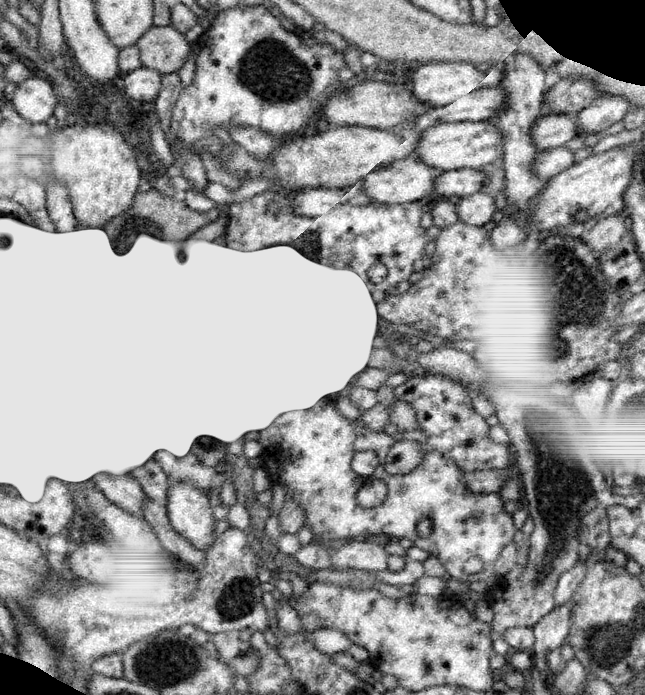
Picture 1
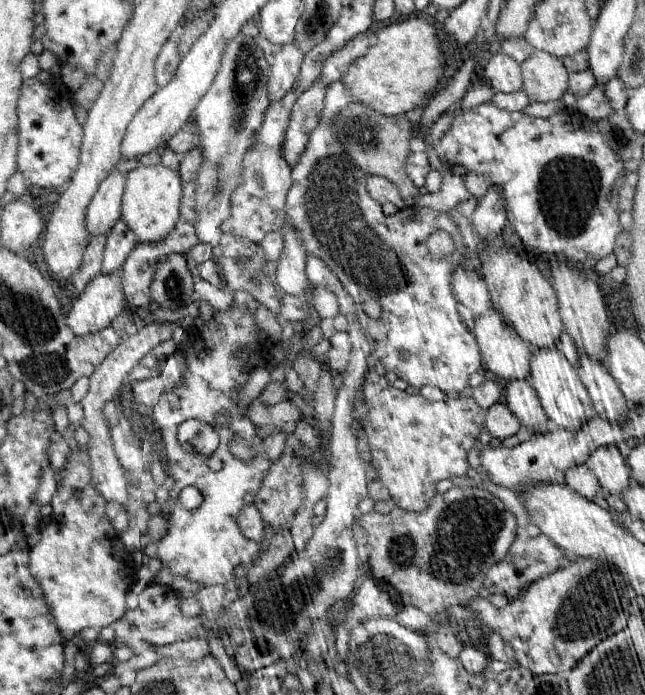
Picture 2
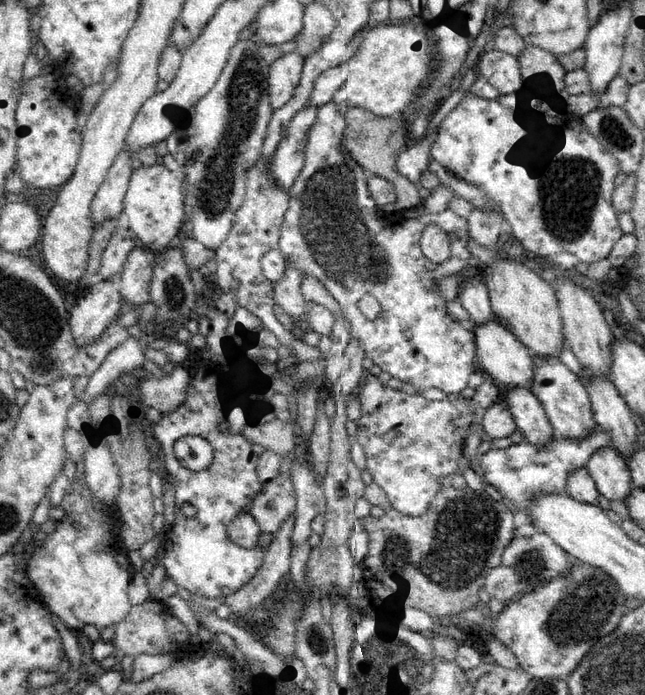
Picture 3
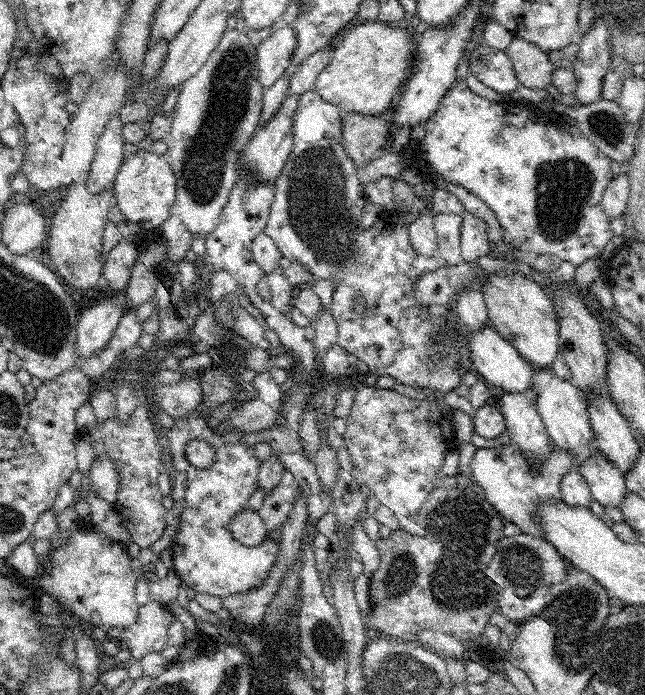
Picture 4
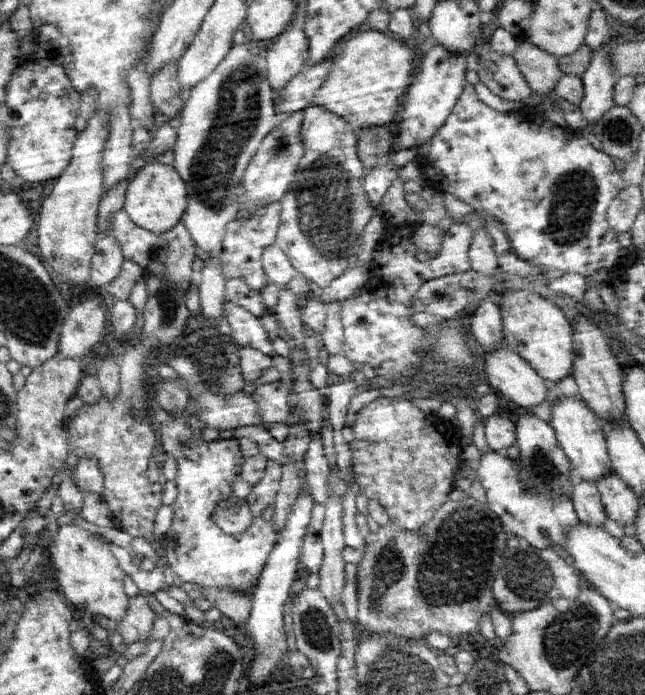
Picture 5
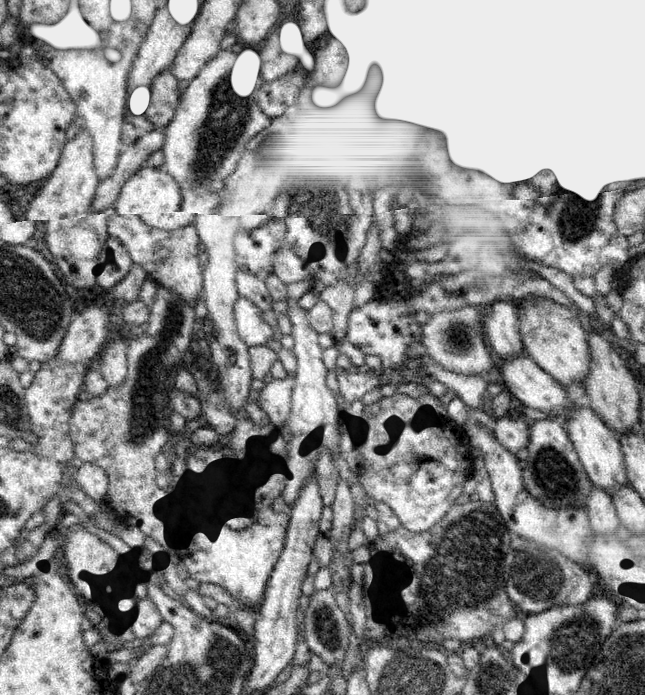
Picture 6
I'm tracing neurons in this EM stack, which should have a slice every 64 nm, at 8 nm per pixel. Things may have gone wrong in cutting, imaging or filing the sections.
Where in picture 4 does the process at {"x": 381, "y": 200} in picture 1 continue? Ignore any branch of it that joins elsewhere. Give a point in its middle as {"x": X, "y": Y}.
{"x": 497, "y": 361}

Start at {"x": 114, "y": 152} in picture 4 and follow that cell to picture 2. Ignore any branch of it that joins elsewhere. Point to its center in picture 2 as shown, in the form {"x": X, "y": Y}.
{"x": 107, "y": 208}

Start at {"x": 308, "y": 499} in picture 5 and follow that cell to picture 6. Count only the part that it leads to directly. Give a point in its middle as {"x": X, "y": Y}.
{"x": 277, "y": 637}

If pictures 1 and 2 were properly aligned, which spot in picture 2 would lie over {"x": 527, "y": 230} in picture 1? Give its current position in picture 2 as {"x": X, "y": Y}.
{"x": 504, "y": 476}

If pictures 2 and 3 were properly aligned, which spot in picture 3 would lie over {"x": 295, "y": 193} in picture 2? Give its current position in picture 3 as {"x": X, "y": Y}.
{"x": 293, "y": 209}

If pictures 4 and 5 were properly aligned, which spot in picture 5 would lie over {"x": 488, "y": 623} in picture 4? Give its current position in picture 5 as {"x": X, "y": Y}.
{"x": 478, "y": 614}

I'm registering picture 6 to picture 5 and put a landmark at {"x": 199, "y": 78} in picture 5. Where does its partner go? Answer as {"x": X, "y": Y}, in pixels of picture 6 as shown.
{"x": 189, "y": 79}

